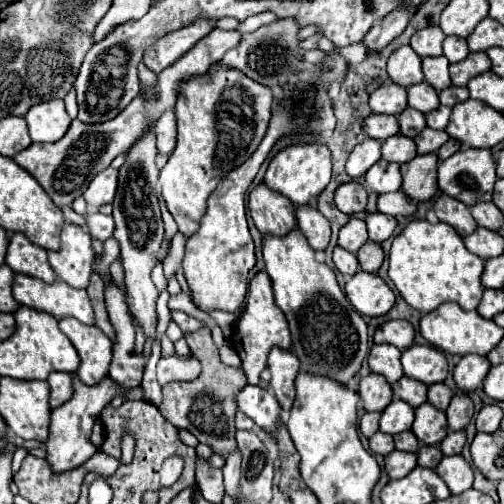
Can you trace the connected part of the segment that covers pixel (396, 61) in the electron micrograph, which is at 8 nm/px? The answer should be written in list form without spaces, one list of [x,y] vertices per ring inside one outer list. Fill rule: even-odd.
[[[403,45],[389,57],[387,73],[393,83],[407,89],[407,87],[423,81],[421,57],[415,55],[415,51],[409,45]]]

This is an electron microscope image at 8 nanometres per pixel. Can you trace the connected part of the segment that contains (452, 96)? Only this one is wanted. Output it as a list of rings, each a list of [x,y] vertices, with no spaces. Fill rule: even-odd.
[[[447,87],[443,91],[439,91],[439,99],[441,99],[441,105],[447,105],[447,107],[453,107],[457,103],[463,103],[469,99],[469,91],[467,87]]]

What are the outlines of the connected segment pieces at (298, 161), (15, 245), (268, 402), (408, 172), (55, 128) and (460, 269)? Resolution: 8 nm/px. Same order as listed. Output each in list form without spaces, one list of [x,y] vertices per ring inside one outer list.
[[[293,143],[281,149],[271,159],[269,169],[265,173],[265,183],[273,191],[281,191],[295,205],[305,205],[329,185],[331,175],[333,175],[333,157],[329,147],[325,147],[323,143]]]
[[[23,233],[11,235],[7,249],[7,265],[17,273],[39,277],[45,283],[55,281],[55,273],[47,261],[47,251],[25,239]]]
[[[245,385],[237,397],[237,409],[251,417],[261,429],[271,431],[275,427],[275,421],[281,417],[279,401],[275,399],[271,389],[263,389],[259,385]]]
[[[435,153],[417,155],[409,163],[401,165],[403,191],[417,201],[427,201],[437,193],[437,167],[439,157]]]
[[[45,101],[33,105],[27,111],[25,121],[29,125],[31,139],[45,143],[61,139],[71,123],[71,117],[67,115],[63,101]]]
[[[411,221],[401,235],[393,239],[389,253],[389,277],[401,297],[417,311],[429,313],[443,303],[457,303],[461,309],[477,309],[483,295],[481,273],[483,261],[467,251],[463,239],[447,223],[429,223],[429,221]]]

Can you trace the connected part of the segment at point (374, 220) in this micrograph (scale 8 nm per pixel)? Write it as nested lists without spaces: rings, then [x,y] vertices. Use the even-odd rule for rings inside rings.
[[[383,213],[367,215],[365,221],[367,221],[367,229],[369,229],[369,239],[375,243],[383,243],[385,239],[389,239],[397,227],[395,217],[383,215]]]

